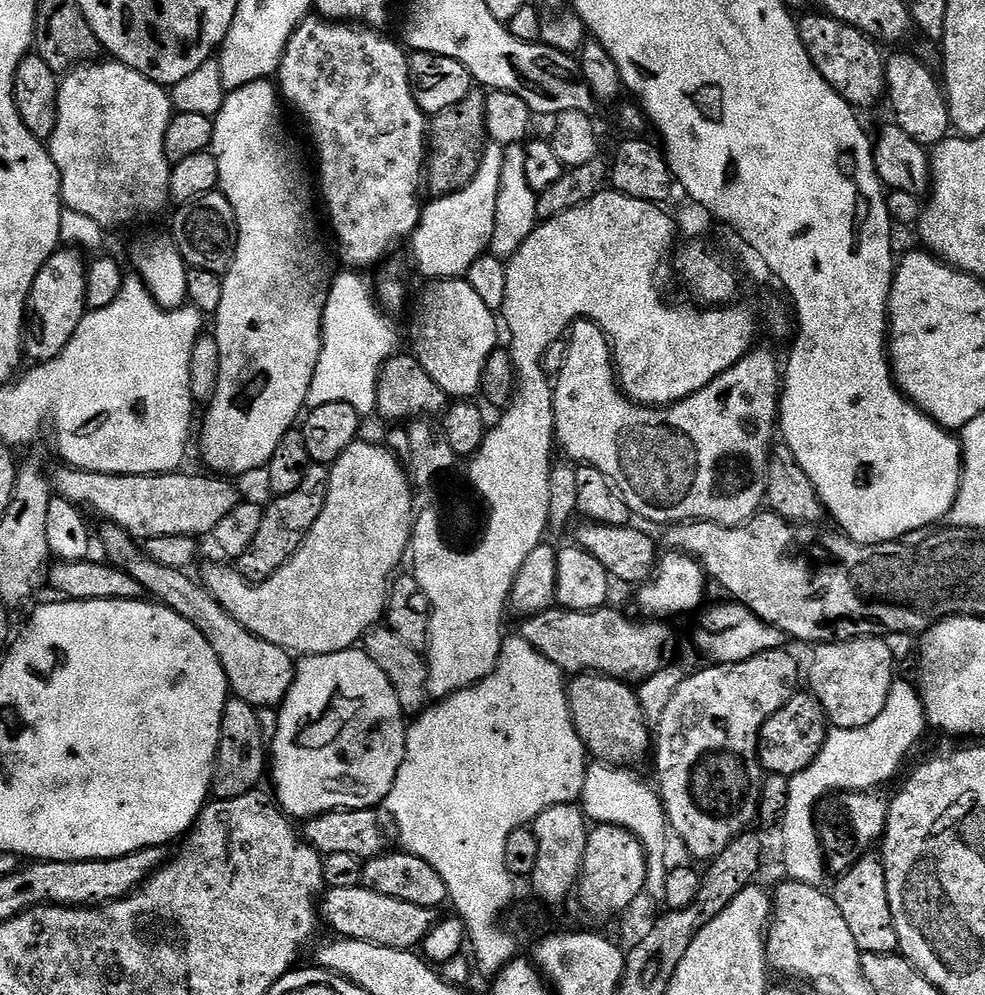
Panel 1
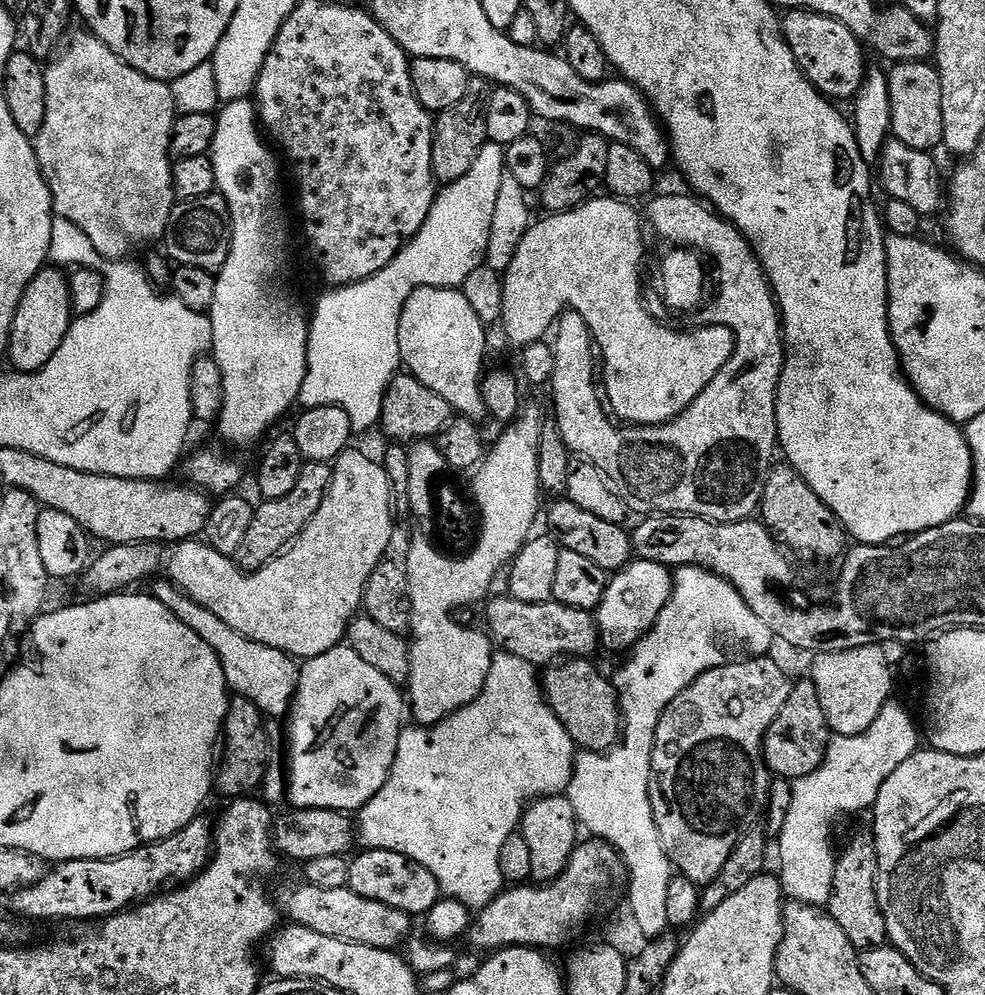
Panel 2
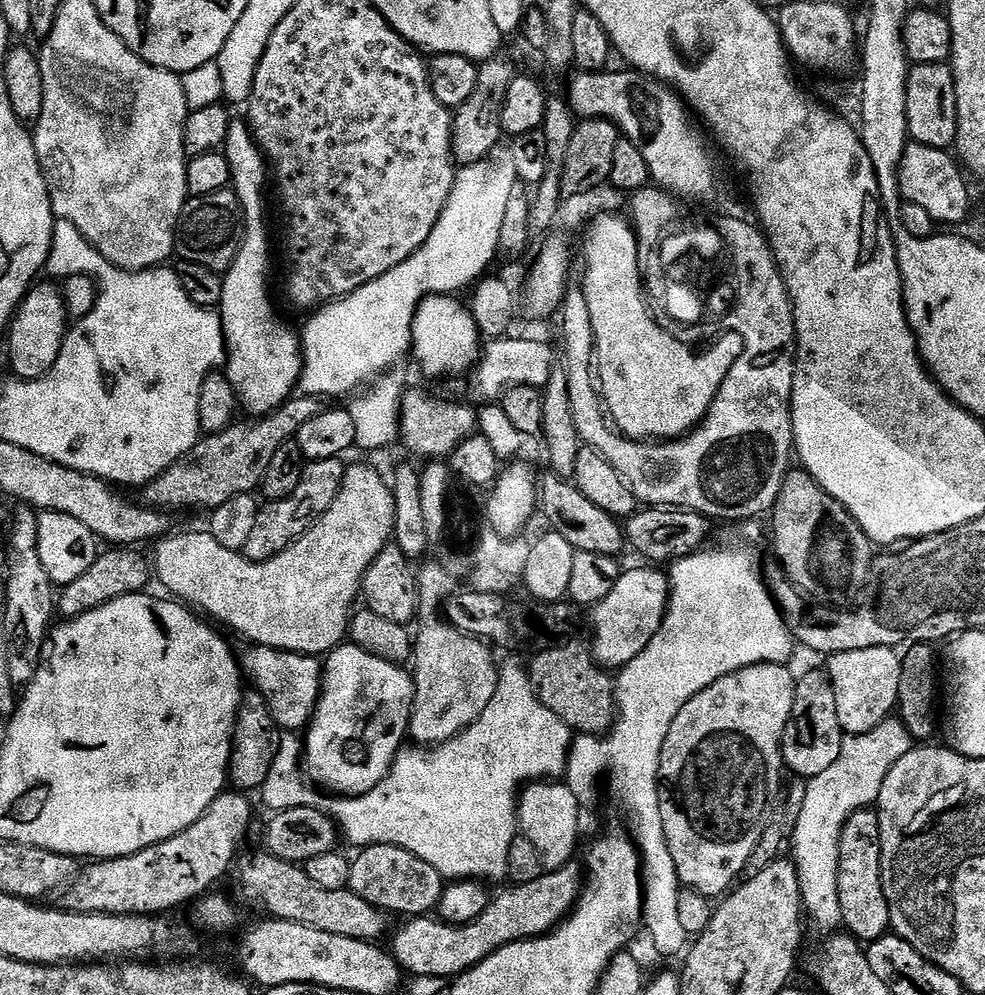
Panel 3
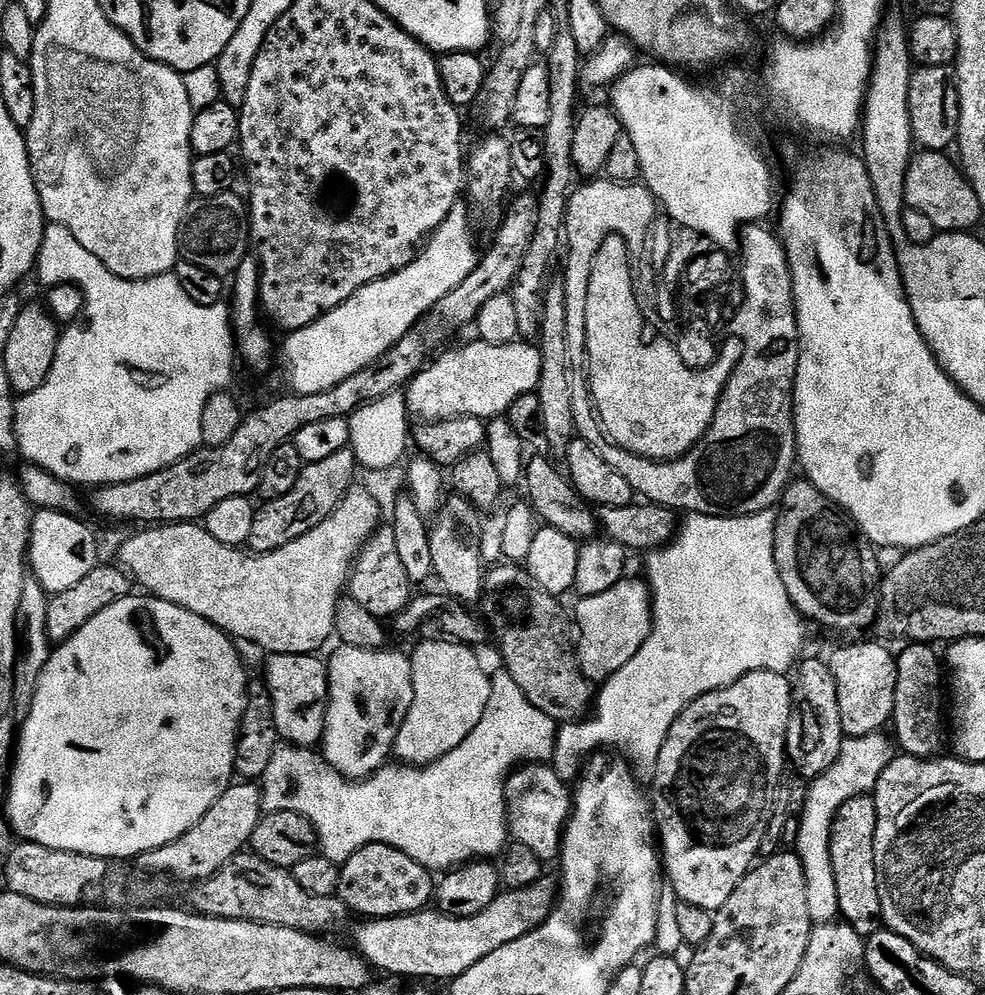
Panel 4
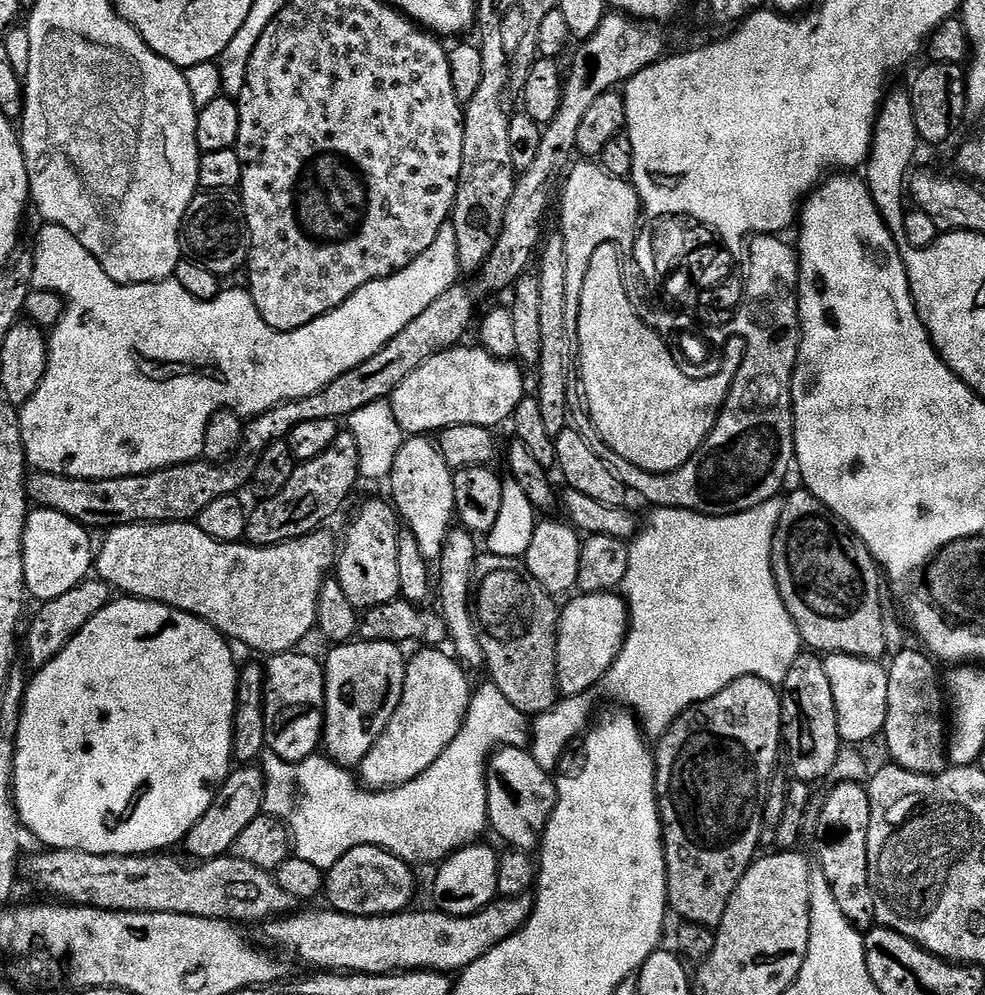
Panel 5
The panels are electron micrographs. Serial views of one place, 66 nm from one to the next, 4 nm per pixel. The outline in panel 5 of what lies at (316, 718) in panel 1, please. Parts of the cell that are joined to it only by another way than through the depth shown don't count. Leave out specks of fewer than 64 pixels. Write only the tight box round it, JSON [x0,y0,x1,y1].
[324,640,406,766]

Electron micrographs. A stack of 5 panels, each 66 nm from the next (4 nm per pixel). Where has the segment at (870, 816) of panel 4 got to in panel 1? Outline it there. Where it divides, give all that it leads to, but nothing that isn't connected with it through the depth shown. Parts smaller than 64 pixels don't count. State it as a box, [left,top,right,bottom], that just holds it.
[834,854,900,955]

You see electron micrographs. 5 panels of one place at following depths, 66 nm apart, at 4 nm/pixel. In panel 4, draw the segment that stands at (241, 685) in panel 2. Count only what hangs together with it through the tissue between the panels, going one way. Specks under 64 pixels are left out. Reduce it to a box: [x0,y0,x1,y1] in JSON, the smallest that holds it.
[264,654,328,749]

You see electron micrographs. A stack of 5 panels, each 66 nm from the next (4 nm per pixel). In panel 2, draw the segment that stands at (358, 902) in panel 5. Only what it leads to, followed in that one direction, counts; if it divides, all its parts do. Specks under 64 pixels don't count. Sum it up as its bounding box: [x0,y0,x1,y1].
[348,848,442,918]

